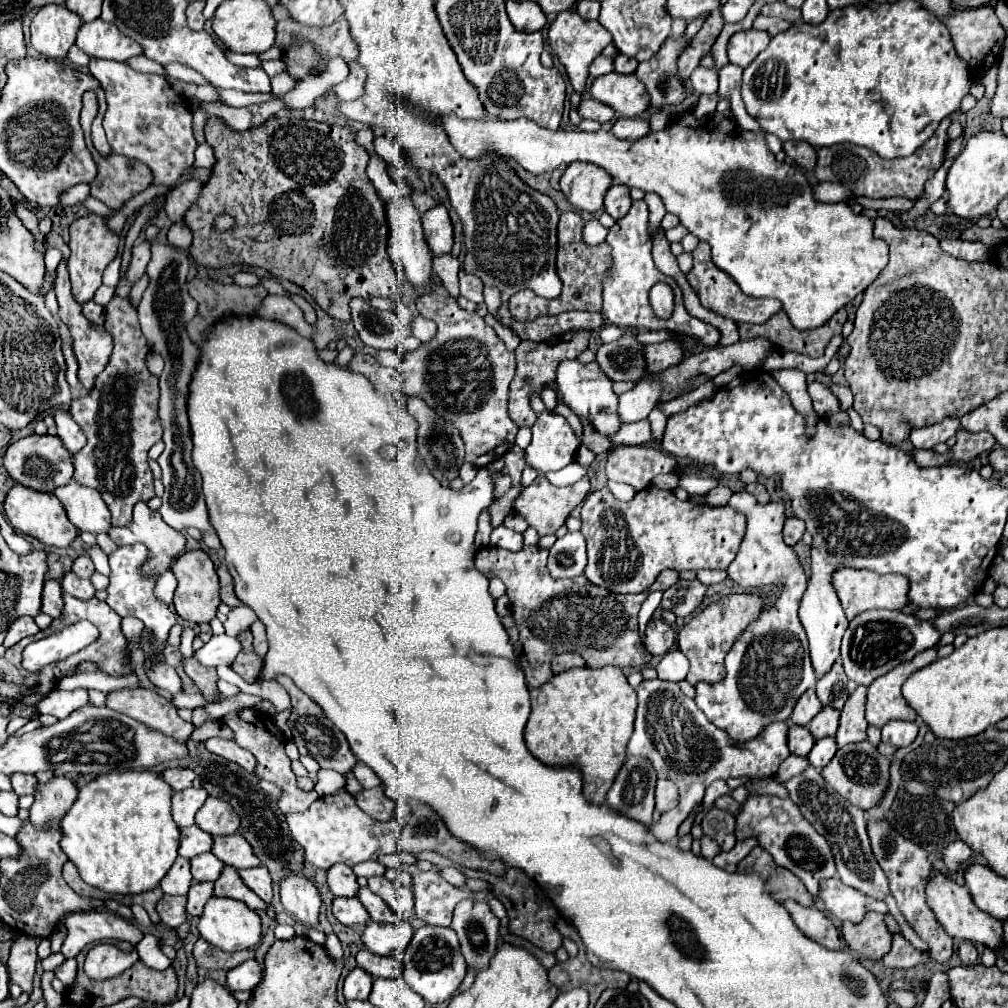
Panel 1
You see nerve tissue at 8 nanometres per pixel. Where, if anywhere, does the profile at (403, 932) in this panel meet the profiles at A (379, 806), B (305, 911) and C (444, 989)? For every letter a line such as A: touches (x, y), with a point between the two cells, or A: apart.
A: apart
B: apart
C: touches (407, 944)

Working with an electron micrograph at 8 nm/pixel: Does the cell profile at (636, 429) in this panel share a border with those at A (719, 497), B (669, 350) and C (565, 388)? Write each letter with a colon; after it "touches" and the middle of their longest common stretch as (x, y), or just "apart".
A: apart
B: apart
C: touches (618, 431)

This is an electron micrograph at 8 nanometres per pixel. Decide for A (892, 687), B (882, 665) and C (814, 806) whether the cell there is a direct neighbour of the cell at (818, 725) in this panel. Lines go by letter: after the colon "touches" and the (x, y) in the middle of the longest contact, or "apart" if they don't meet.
A: apart
B: apart
C: apart

